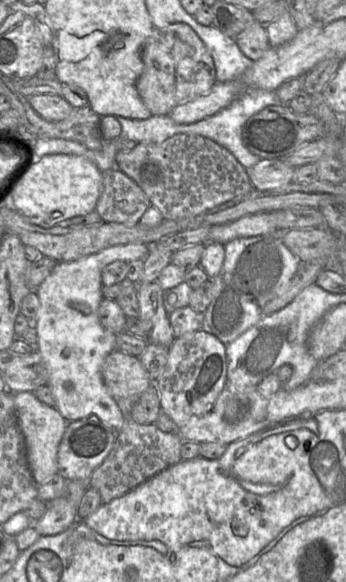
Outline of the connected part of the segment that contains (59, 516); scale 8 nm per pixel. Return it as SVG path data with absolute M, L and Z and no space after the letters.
M66 480L61 496L47 502L44 515L32 521L33 527L42 535L59 534L69 528L78 518L78 508L88 488L88 481Z

